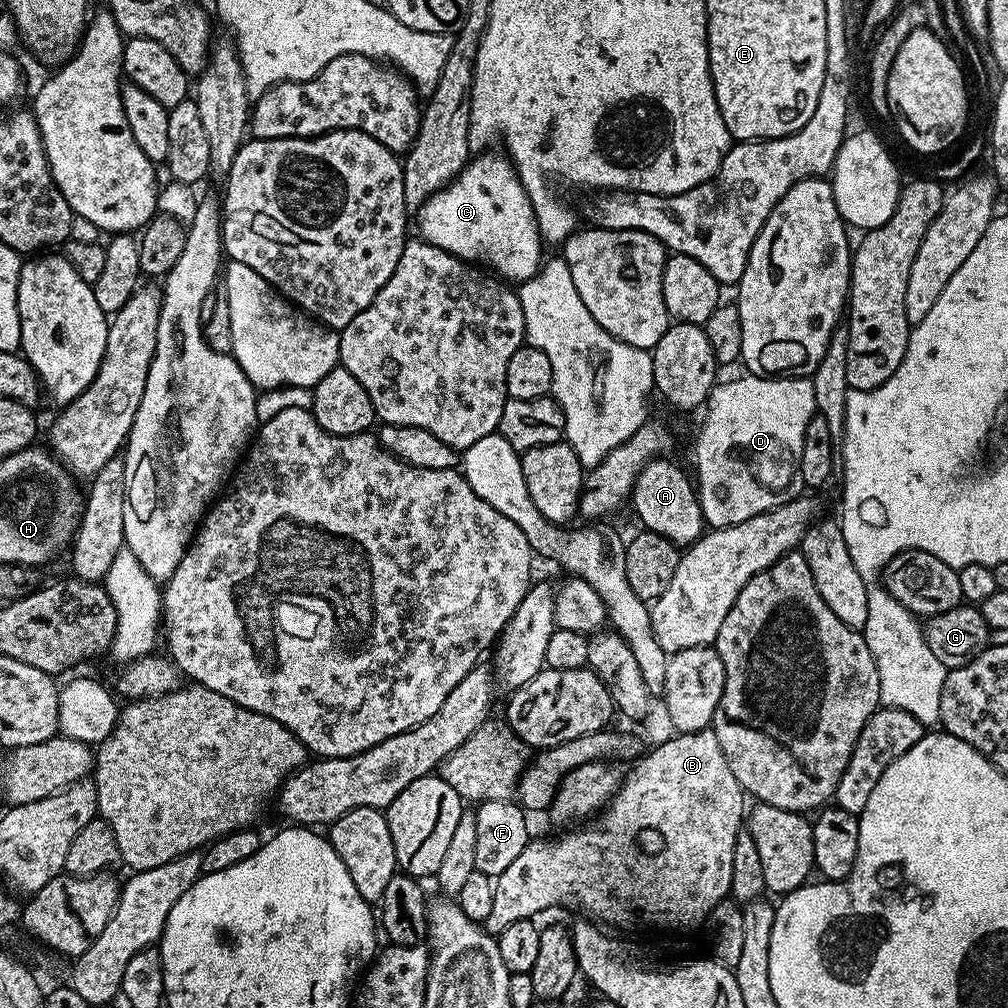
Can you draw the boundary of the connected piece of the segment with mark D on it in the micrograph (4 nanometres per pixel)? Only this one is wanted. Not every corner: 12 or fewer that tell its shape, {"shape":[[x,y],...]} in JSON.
{"shape":[[743,375],[706,401],[709,529],[795,500],[811,379]]}

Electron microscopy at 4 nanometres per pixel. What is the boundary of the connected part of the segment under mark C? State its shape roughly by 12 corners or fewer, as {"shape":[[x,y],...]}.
{"shape":[[507,155],[469,159],[418,210],[419,235],[505,281],[542,265]]}

